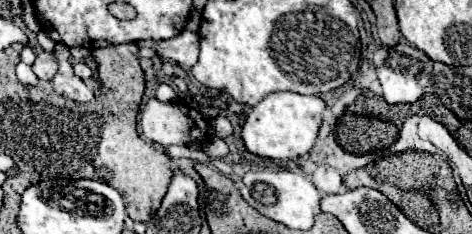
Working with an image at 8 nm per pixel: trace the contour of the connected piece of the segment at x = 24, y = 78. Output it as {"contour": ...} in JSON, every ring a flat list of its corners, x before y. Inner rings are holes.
{"contour":[[20,62,20,64,16,66,16,78,18,78,18,82,20,82,22,86,36,86,36,84,38,84,36,74,34,74,32,68,26,66,24,62]]}

